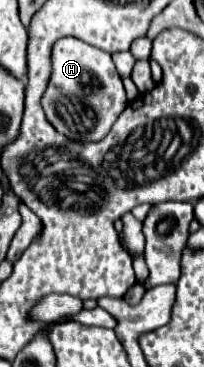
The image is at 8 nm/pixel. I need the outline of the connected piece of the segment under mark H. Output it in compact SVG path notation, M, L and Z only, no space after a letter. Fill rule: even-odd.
M63 37L57 39L51 49L51 77L41 97L41 105L47 121L65 137L73 141L99 141L107 135L107 131L127 105L127 97L121 77L115 71L115 65L107 51L83 43L81 39L75 37ZM67 95L75 95L79 99L79 105L75 107L75 113L65 113L63 119L61 115L57 115L55 101Z

